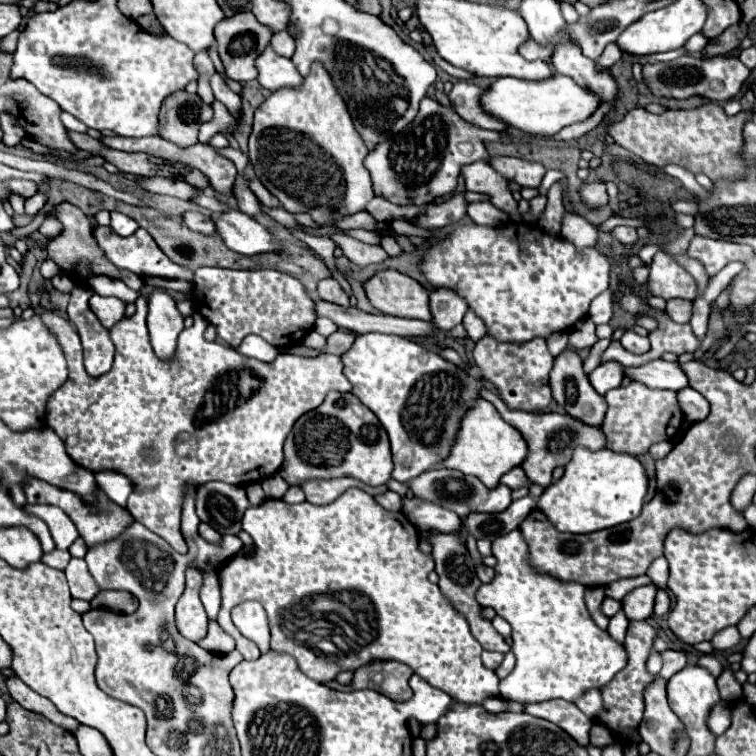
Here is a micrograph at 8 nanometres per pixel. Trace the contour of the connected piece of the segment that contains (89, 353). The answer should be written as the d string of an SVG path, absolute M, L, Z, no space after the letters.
M75 286L67 306L67 314L81 336L87 372L91 376L99 376L105 374L113 364L113 344L109 338L109 330L103 328L103 324L99 324L99 318L93 316L93 312L89 310L91 294L91 288Z

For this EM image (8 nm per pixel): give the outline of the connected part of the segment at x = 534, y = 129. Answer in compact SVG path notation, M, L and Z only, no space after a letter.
M555 74L551 80L543 80L543 82L497 78L487 90L483 90L479 102L487 114L495 116L497 120L503 120L511 128L535 136L553 136L569 124L583 122L599 106L599 98L595 94L581 90L573 80L561 74Z

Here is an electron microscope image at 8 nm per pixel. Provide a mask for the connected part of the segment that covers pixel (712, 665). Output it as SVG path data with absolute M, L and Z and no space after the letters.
M703 654L703 656L699 656L697 664L703 666L703 668L707 668L709 672L713 672L715 678L721 674L721 662L719 662L715 656L711 656L711 654Z

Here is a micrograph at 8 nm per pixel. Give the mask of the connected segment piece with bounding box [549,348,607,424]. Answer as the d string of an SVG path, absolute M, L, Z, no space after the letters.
M571 348L559 354L549 376L553 398L559 406L565 408L567 414L587 424L603 422L607 402L591 388L589 376L583 370L583 360L577 350Z

